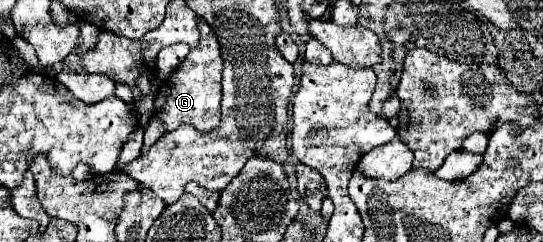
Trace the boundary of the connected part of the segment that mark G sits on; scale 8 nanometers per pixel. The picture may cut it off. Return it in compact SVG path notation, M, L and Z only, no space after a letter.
M197 17L197 27L201 31L199 45L191 47L187 57L181 61L181 65L171 73L167 81L159 85L159 91L153 101L153 117L163 123L165 133L171 129L177 129L179 125L193 125L201 133L209 133L219 127L221 117L221 71L223 71L223 59L219 41L213 33L213 29Z

